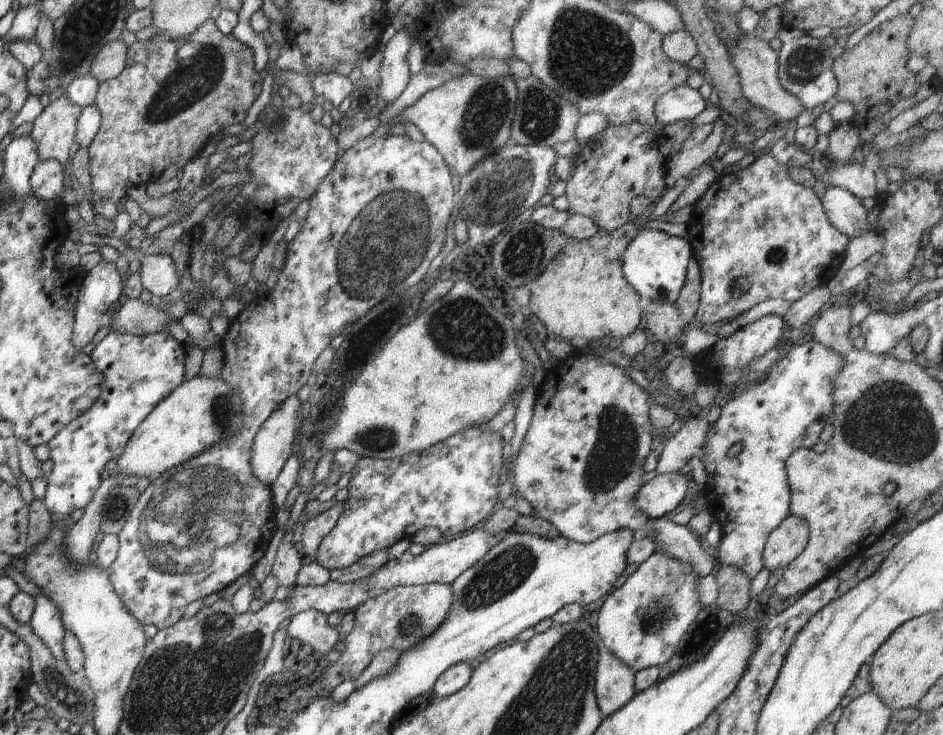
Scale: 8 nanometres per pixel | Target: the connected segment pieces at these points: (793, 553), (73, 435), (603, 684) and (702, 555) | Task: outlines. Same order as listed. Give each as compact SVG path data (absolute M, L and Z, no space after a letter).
M787 516L769 535L763 550L763 566L770 572L787 567L802 554L809 541L809 528L803 518Z
M114 331L95 346L90 356L92 356L92 360L97 362L98 369L103 376L102 394L86 414L72 419L72 422L69 422L68 426L60 430L47 444L54 469L46 478L46 493L43 501L52 516L56 514L59 517L69 519L74 510L82 510L92 500L96 489L102 482L100 474L106 463L123 454L127 442L138 425L155 409L159 402L162 402L185 381L186 353L184 346L178 343L170 332L138 336Z
M601 645L597 656L595 695L604 717L626 706L637 695L633 668Z
M662 516L650 519L643 529L634 532L634 536L649 538L655 544L655 550L659 549L682 562L692 563L699 578L712 572L715 559L702 549L699 538L687 525L680 525Z

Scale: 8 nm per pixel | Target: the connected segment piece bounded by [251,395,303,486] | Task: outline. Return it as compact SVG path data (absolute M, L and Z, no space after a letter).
M289 396L278 405L256 433L251 448L251 467L260 483L264 482L270 486L278 478L285 462L291 457L292 444L299 432L299 422L303 415L301 408L302 403L298 397Z

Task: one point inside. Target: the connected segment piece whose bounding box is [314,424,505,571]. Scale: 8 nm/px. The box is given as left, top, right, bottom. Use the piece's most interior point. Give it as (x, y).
(453, 485)

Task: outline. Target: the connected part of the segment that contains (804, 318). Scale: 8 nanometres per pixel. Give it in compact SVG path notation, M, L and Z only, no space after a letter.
M827 285L810 290L791 305L783 316L784 322L790 325L790 328L802 328L806 322L812 320L812 316L816 316L824 308L830 297Z

